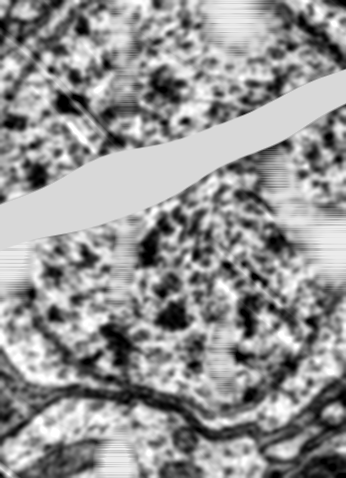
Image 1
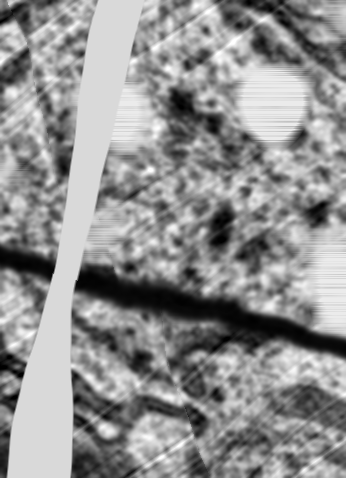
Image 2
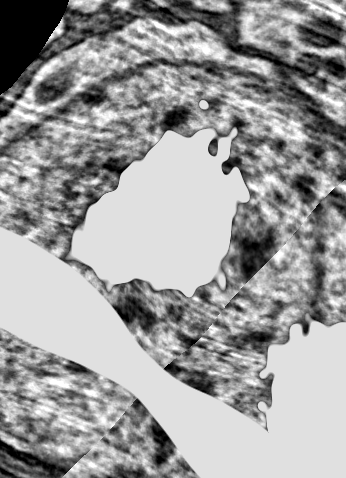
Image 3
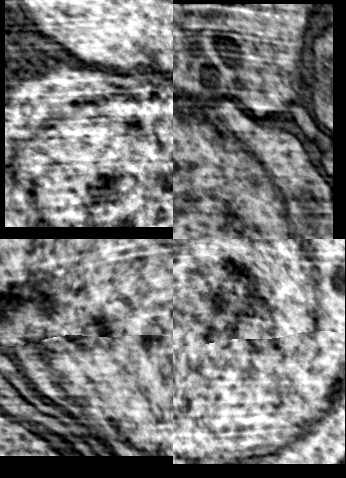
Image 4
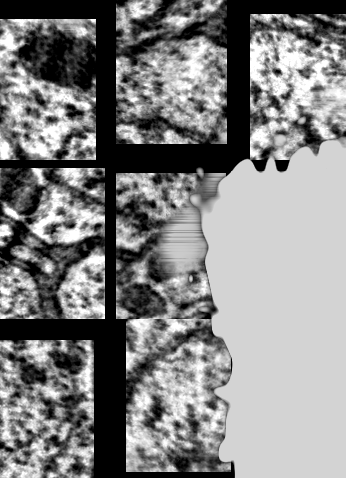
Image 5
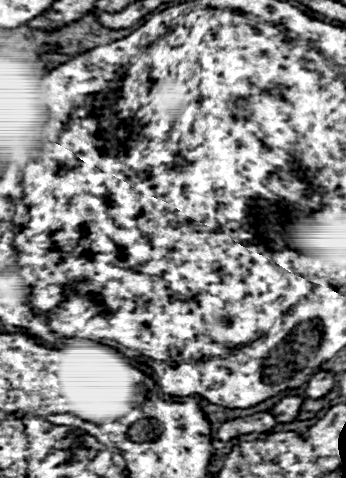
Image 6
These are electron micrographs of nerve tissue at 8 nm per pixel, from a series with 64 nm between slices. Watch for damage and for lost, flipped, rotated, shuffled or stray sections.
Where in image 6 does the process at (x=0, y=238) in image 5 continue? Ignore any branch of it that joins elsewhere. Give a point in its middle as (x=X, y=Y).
(x=285, y=411)

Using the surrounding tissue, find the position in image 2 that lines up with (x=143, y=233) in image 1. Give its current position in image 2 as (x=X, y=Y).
(x=233, y=204)

